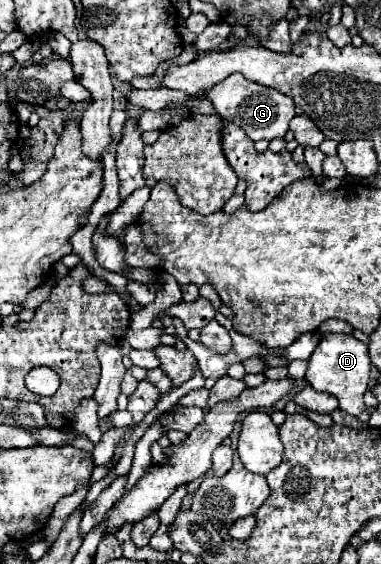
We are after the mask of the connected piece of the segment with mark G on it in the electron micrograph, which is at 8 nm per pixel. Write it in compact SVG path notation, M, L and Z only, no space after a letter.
M232 74L226 80L222 80L220 84L212 86L210 90L204 90L196 96L190 98L190 102L198 102L198 100L210 100L214 110L228 122L234 122L236 126L240 126L246 136L250 140L274 140L274 138L284 138L284 134L288 132L288 122L294 118L294 104L292 98L280 94L274 88L268 86L260 86L254 84L250 80L246 80L240 74Z

